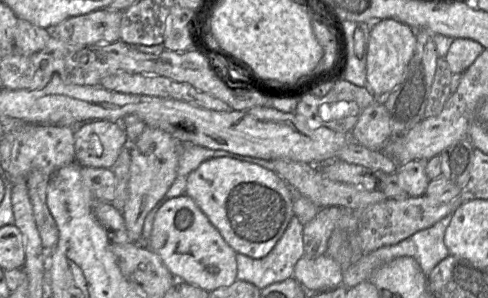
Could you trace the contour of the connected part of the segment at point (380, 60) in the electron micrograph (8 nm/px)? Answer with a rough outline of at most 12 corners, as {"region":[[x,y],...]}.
{"region":[[371,24],[366,89],[383,99],[403,79],[416,31]]}

